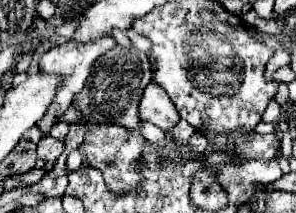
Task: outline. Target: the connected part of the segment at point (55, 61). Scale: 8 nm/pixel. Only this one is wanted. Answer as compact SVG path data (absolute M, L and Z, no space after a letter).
M104 35L104 37L100 37L100 39L92 41L92 43L74 43L74 41L62 43L62 45L58 45L58 47L48 49L48 51L40 57L40 71L64 75L64 83L60 85L60 91L56 91L56 99L52 101L50 111L48 111L48 113L44 115L44 119L40 119L40 123L38 123L40 129L44 131L44 135L48 135L50 127L56 123L56 115L60 115L60 111L64 111L64 107L68 107L68 105L72 103L74 95L82 91L86 79L88 79L90 73L92 73L92 67L94 67L94 63L96 63L96 59L98 59L100 55L104 55L104 51L110 51L114 45L116 45L114 37L112 37L112 35Z

